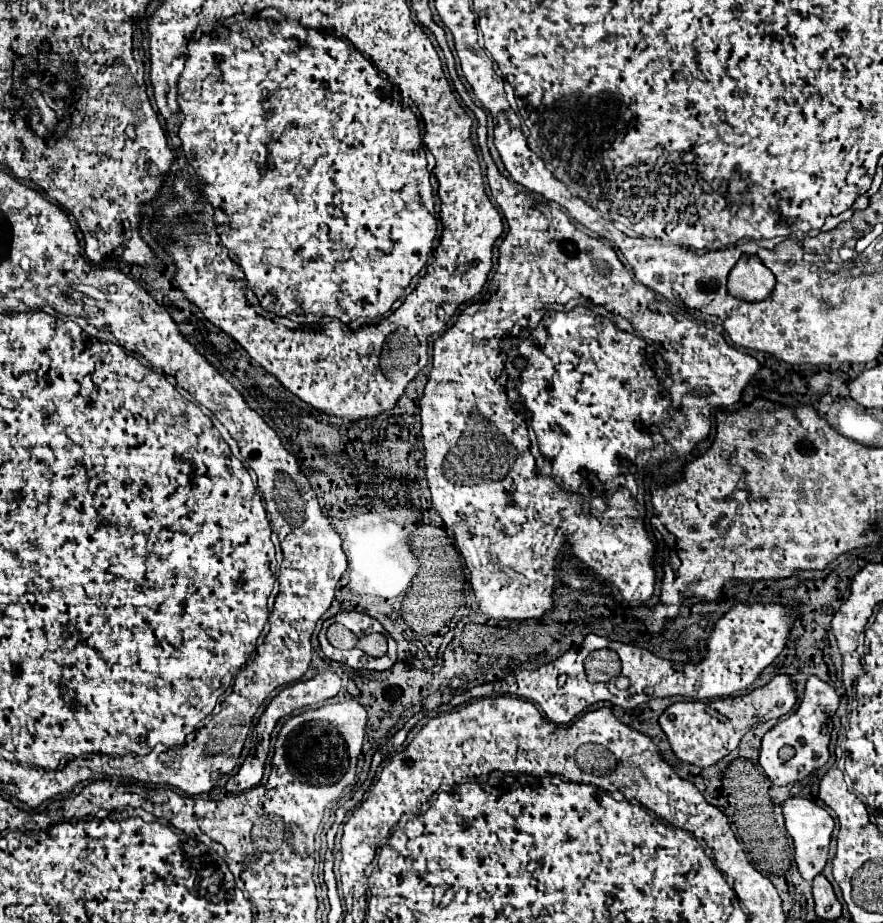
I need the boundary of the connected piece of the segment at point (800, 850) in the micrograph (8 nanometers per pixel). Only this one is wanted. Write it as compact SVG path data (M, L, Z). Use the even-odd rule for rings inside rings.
M793 796L783 802L783 816L785 816L785 826L789 836L793 838L795 844L795 862L805 880L813 880L817 874L823 872L827 864L827 852L829 852L829 842L831 842L831 832L833 832L833 818L825 808L821 808L817 802L805 798L805 796Z

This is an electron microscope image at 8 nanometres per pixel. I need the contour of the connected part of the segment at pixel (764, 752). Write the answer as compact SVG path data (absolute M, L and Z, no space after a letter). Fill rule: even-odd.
M811 676L807 680L805 696L803 696L799 708L793 714L789 714L785 720L775 724L761 740L759 764L765 772L765 776L773 784L785 786L785 784L803 780L805 776L809 776L813 770L821 768L827 762L827 758L829 758L829 738L831 738L831 728L833 728L831 718L833 718L837 706L839 706L839 696L835 694L833 686L829 686L827 682L823 682L817 676ZM785 744L791 744L795 748L795 756L787 762L781 762L777 752Z

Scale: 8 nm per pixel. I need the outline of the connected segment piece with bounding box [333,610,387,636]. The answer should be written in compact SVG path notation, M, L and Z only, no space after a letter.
M357 610L339 612L337 616L333 616L333 622L343 622L355 636L365 636L365 634L371 634L371 632L387 634L381 622L377 622L375 618L371 618L365 612L357 612Z

